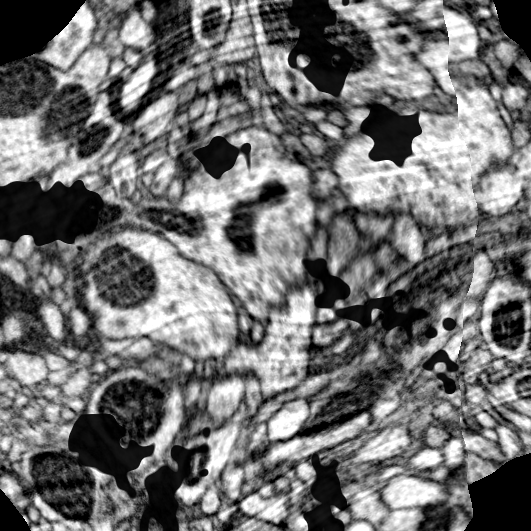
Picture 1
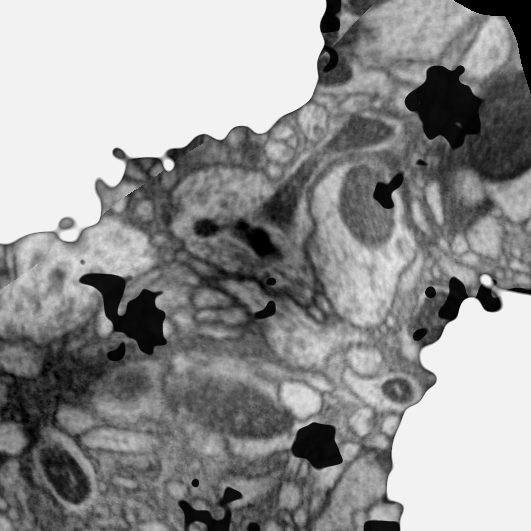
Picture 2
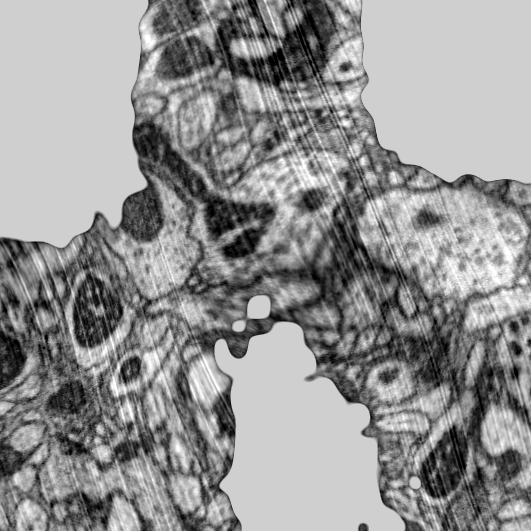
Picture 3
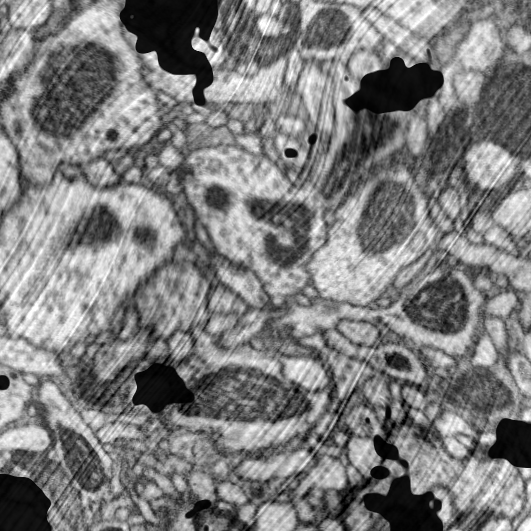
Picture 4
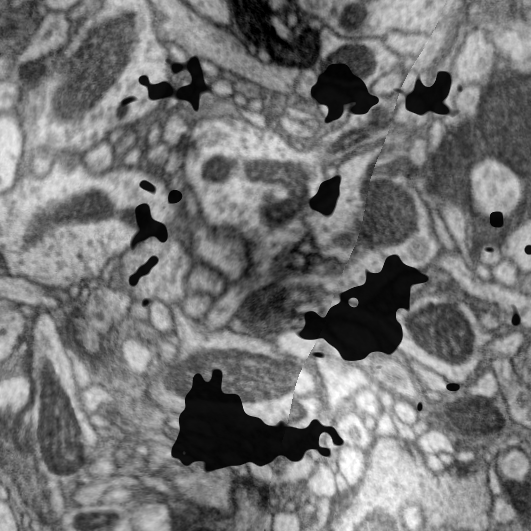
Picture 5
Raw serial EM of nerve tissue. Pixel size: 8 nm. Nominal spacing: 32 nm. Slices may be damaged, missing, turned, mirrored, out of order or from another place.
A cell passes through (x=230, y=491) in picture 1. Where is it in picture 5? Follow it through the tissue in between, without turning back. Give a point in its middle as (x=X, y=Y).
(x=368, y=404)

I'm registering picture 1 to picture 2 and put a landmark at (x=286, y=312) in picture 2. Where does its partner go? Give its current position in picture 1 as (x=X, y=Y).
(x=283, y=335)

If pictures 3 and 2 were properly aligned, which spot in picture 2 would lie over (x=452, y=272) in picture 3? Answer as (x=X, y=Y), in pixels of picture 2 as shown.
(x=48, y=312)

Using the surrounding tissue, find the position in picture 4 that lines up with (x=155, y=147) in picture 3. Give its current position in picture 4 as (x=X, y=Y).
(x=364, y=137)

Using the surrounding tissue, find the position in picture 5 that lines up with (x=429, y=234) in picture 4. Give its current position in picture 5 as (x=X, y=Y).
(x=431, y=247)

